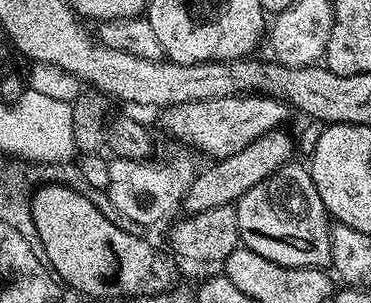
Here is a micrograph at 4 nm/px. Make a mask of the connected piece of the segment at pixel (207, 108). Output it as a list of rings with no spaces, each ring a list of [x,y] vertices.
[[[242,95],[240,97],[220,97],[217,101],[188,101],[182,105],[170,105],[169,133],[185,145],[202,149],[209,159],[230,157],[243,147],[255,143],[272,129],[280,129],[286,123],[291,109],[284,100],[264,95]]]

